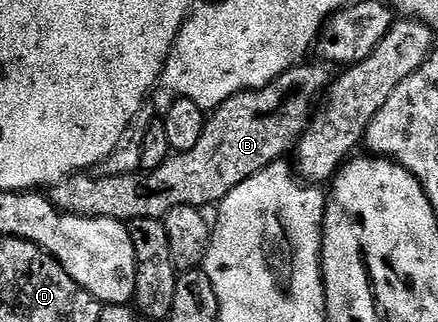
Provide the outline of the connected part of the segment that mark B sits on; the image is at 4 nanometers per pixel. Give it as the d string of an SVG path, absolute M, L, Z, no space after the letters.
M313 60L303 61L301 64L293 66L288 72L284 72L280 76L276 76L276 80L272 80L264 88L259 90L245 90L236 96L232 96L228 100L224 100L224 104L220 104L206 119L206 127L200 136L200 141L192 147L188 148L188 152L179 154L177 152L171 153L170 159L164 164L160 164L160 168L155 170L148 170L139 172L137 174L125 174L124 176L108 176L107 178L91 178L89 173L83 172L74 174L71 178L66 178L63 182L57 182L55 186L49 191L48 197L52 203L55 211L63 214L75 214L81 218L111 218L117 222L125 222L127 224L140 220L141 218L161 218L165 219L168 212L172 212L172 208L177 206L196 206L199 208L206 208L209 202L213 204L221 203L224 196L228 196L228 192L232 192L232 188L236 188L236 184L240 184L244 180L248 180L248 176L256 176L256 172L260 172L264 168L268 168L274 162L281 162L293 151L294 145L300 140L300 136L308 128L310 119L314 116L314 111L319 105L320 99L325 95L331 81L332 73L330 74L331 67L323 64L321 61Z

